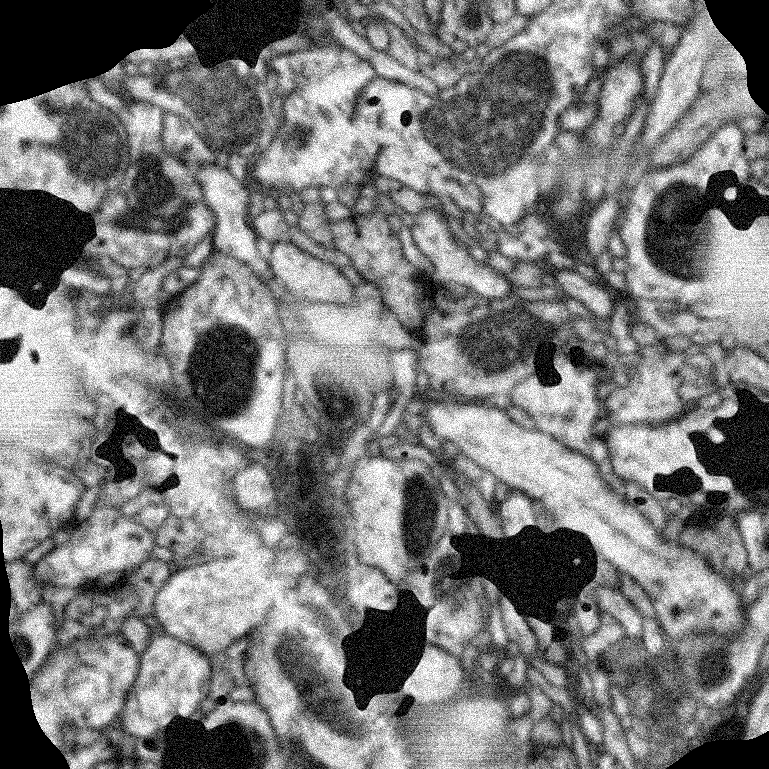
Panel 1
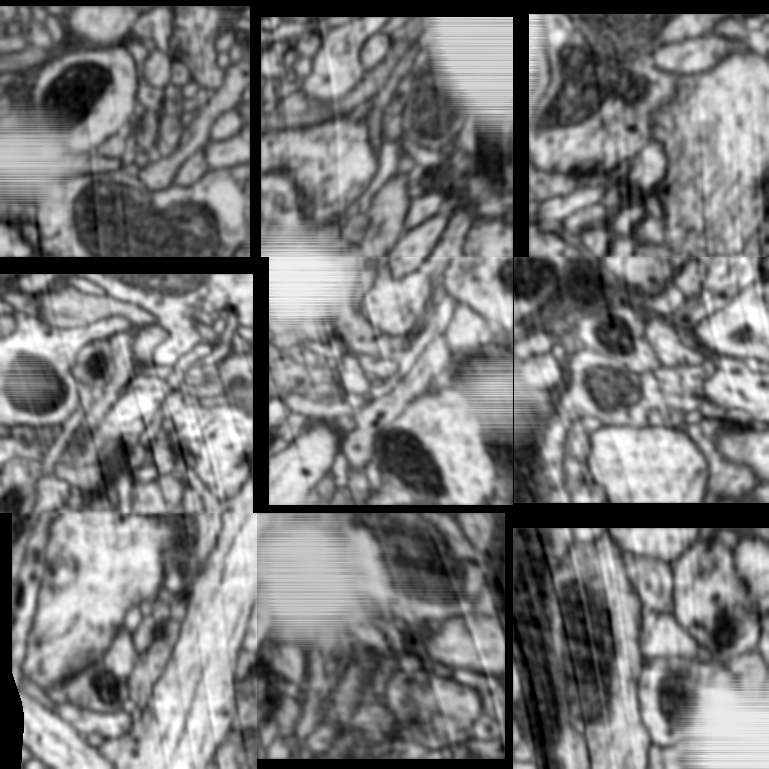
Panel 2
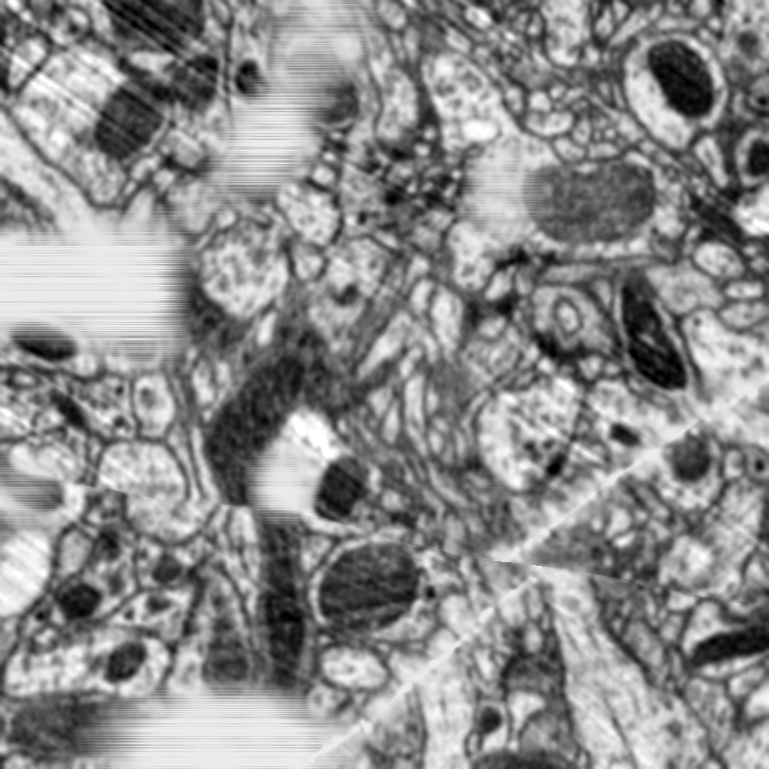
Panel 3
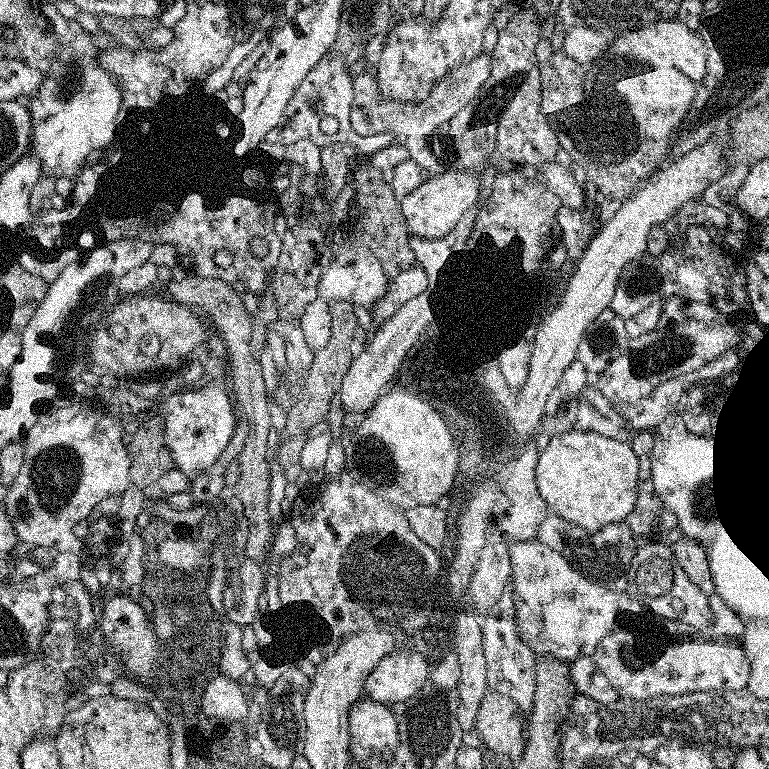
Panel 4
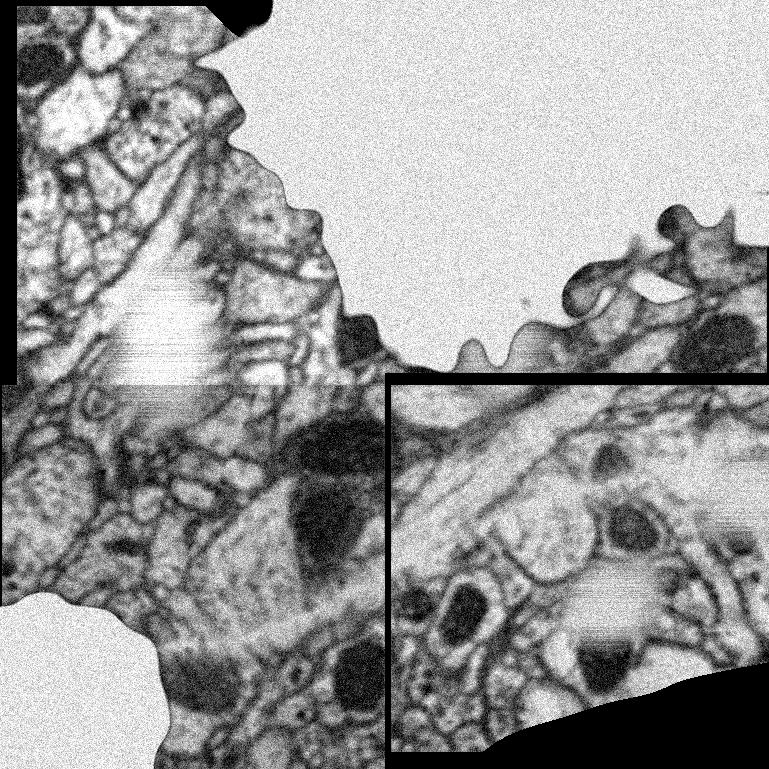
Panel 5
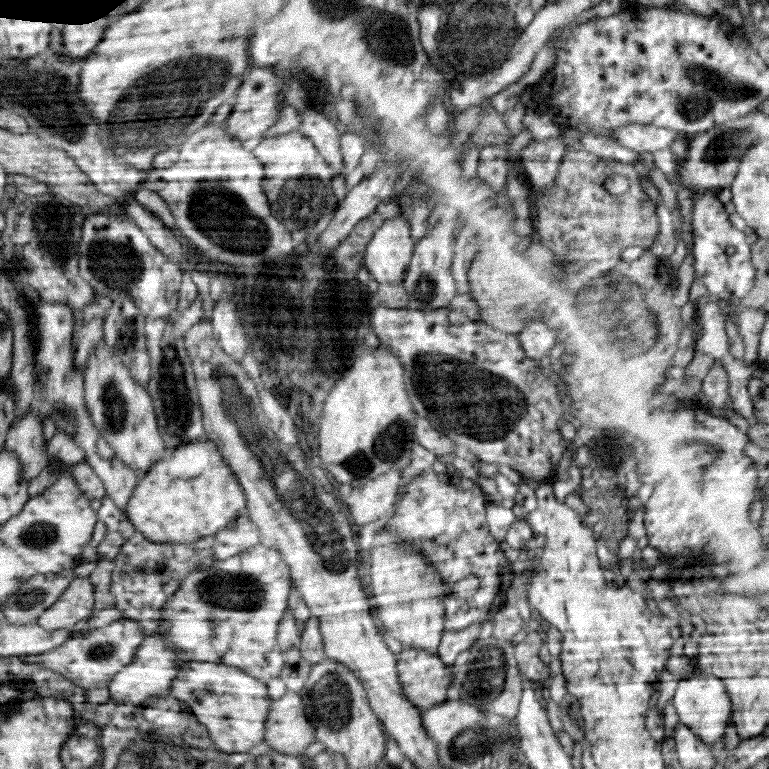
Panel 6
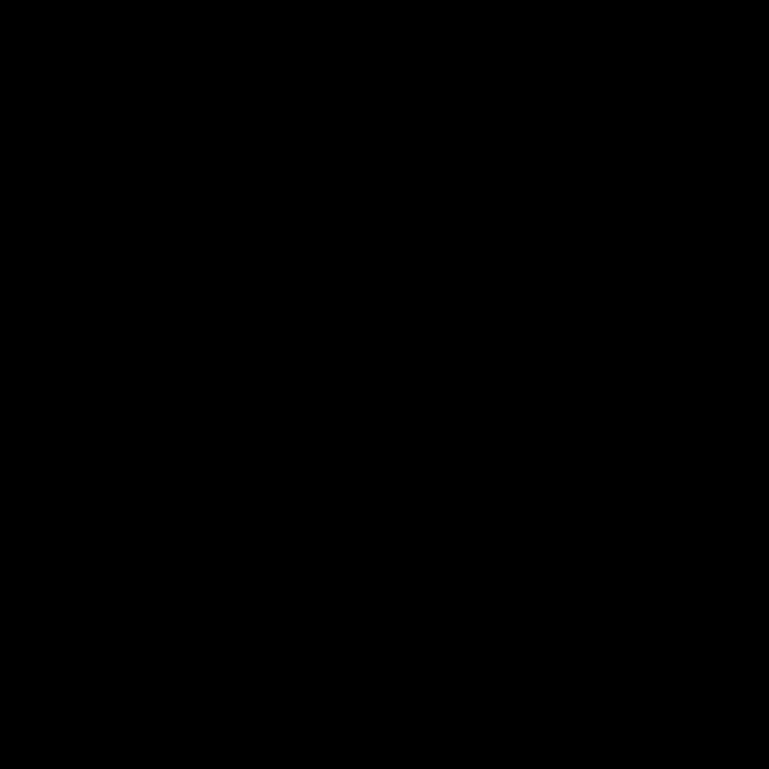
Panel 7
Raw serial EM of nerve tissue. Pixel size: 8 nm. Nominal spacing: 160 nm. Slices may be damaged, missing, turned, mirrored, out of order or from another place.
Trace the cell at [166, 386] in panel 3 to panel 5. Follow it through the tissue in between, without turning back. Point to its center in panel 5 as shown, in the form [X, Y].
[517, 584]

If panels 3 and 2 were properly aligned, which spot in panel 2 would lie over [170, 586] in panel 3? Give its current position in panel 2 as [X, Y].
[635, 603]

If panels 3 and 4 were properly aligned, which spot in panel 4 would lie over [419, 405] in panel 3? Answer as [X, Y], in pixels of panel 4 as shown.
[299, 410]

